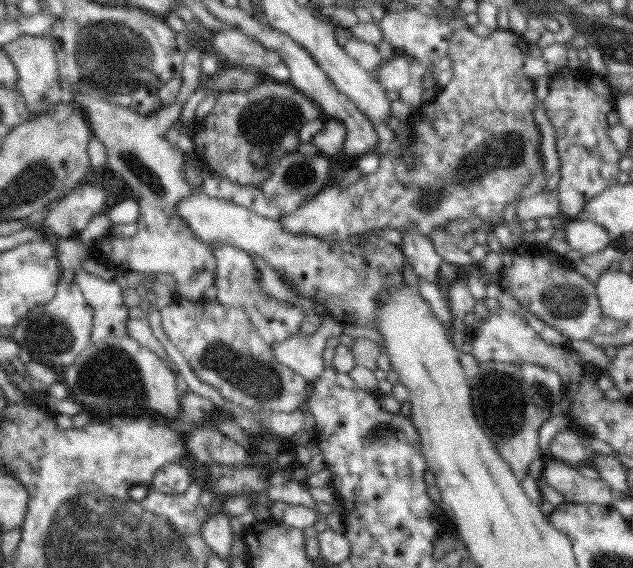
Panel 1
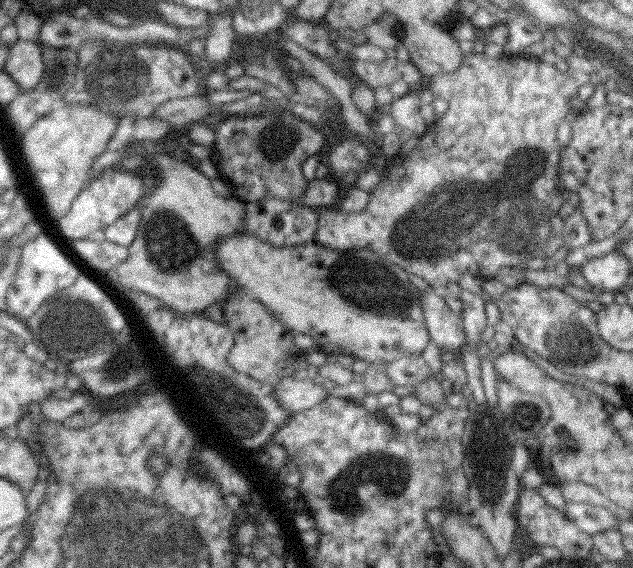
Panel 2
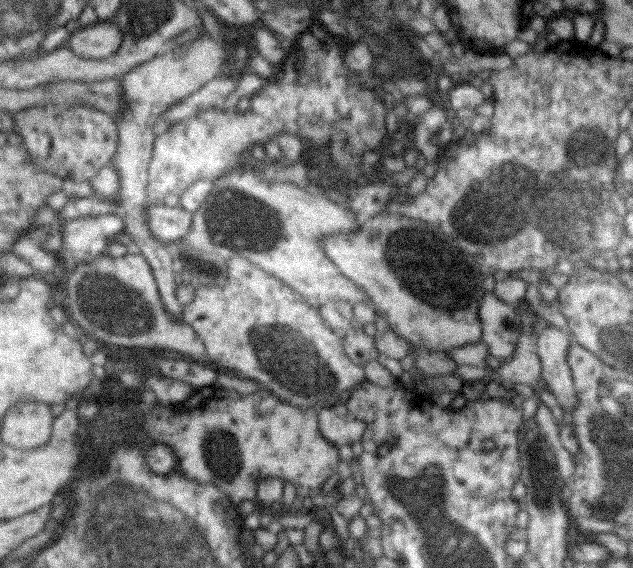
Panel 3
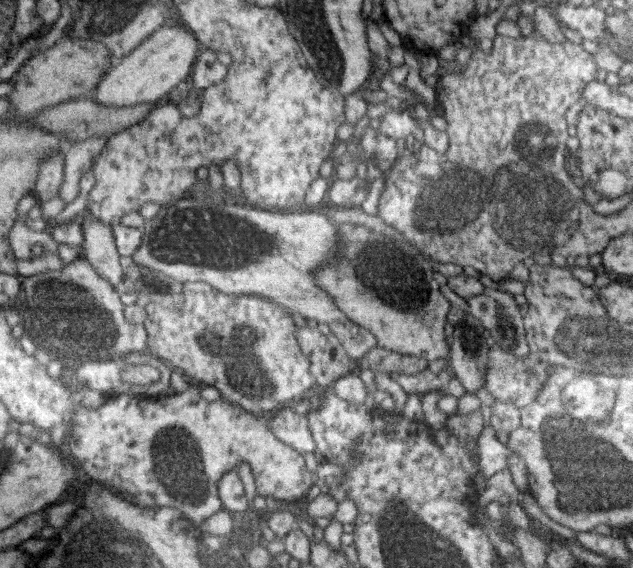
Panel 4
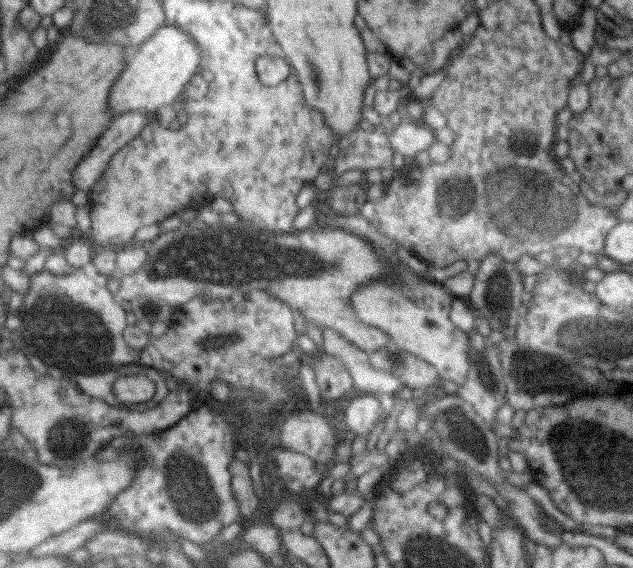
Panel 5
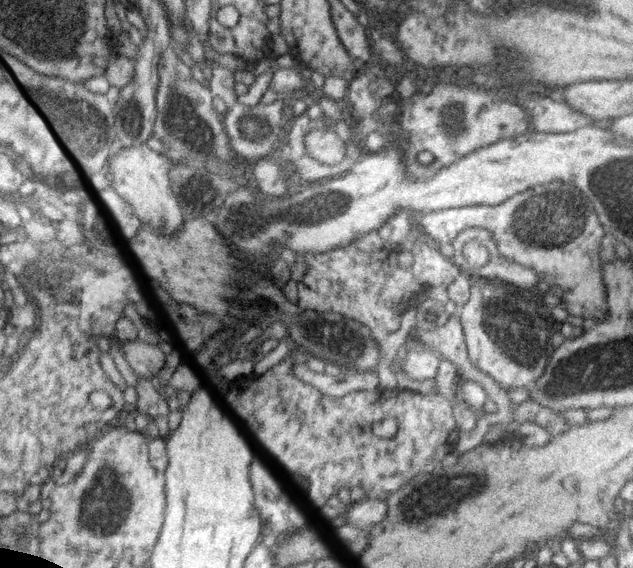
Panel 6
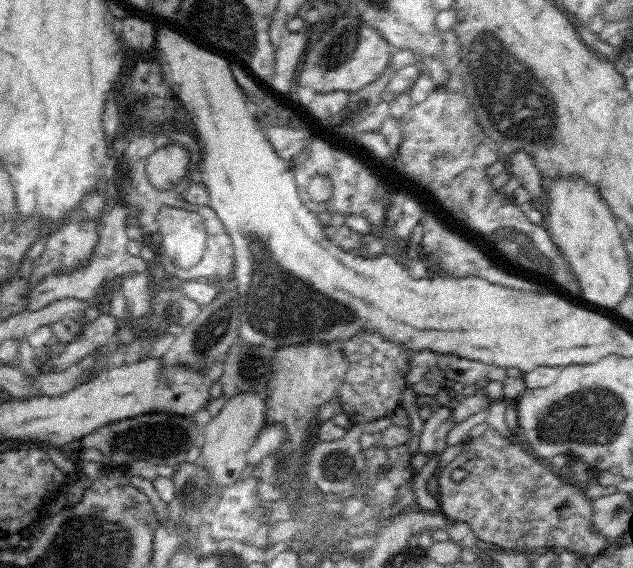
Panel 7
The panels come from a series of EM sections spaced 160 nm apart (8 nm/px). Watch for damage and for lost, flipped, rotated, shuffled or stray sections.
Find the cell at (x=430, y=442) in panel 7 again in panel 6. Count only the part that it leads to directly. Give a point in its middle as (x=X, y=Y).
(x=145, y=359)

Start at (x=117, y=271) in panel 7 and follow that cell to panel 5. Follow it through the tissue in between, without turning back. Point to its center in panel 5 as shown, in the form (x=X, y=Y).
(x=351, y=559)

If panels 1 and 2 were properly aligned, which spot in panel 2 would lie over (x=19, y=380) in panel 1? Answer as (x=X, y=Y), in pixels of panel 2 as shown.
(x=33, y=378)

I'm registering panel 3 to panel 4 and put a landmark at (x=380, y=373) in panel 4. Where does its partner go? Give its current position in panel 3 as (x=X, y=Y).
(x=421, y=366)

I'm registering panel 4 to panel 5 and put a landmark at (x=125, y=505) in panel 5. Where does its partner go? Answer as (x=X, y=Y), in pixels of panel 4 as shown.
(x=113, y=482)

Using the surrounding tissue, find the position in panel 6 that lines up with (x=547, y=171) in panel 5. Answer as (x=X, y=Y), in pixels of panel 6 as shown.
(x=37, y=303)

